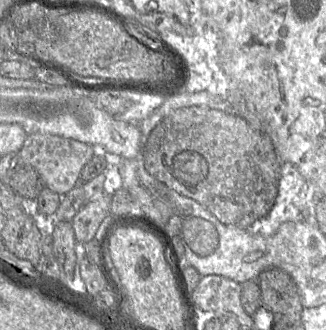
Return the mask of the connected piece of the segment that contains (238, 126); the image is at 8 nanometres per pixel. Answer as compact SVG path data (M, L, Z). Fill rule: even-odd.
M206 106L180 108L163 118L151 131L145 142L143 148L143 161L146 170L155 179L162 182L170 189L173 189L180 195L197 201L204 208L210 211L221 223L225 225L233 225L241 229L251 228L257 220L267 215L272 209L278 194L281 161L270 137L264 131L253 128L245 119L237 115L229 114Z

